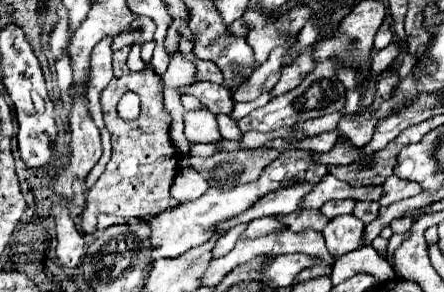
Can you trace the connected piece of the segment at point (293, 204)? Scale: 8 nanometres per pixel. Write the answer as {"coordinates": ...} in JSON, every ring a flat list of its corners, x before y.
{"coordinates":[[295,183,295,185,283,187,283,189,267,195,267,197,263,197,261,201,257,201,249,211,237,215,235,219,219,223,217,231,227,231,239,223,249,223,249,221,263,217,263,215,289,215,289,213,299,209,303,197,307,193,311,193,313,187,315,187,313,183]]}

